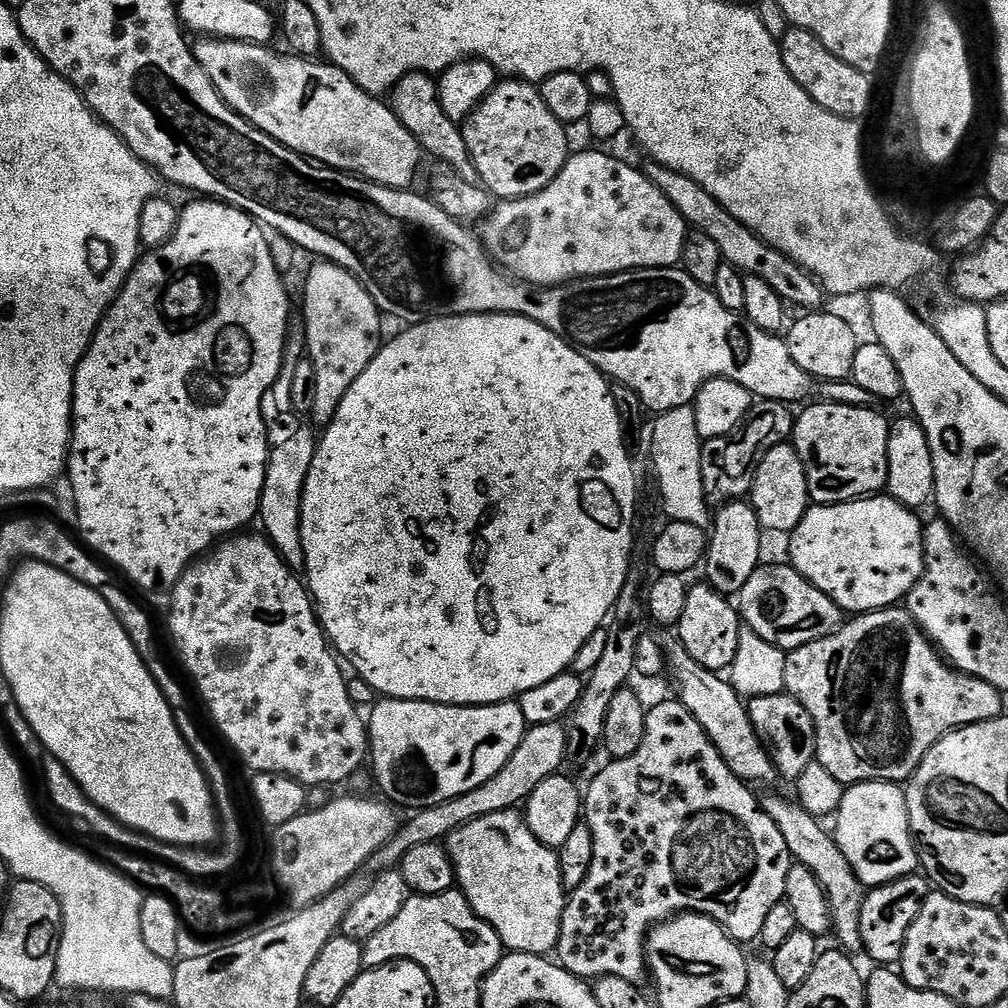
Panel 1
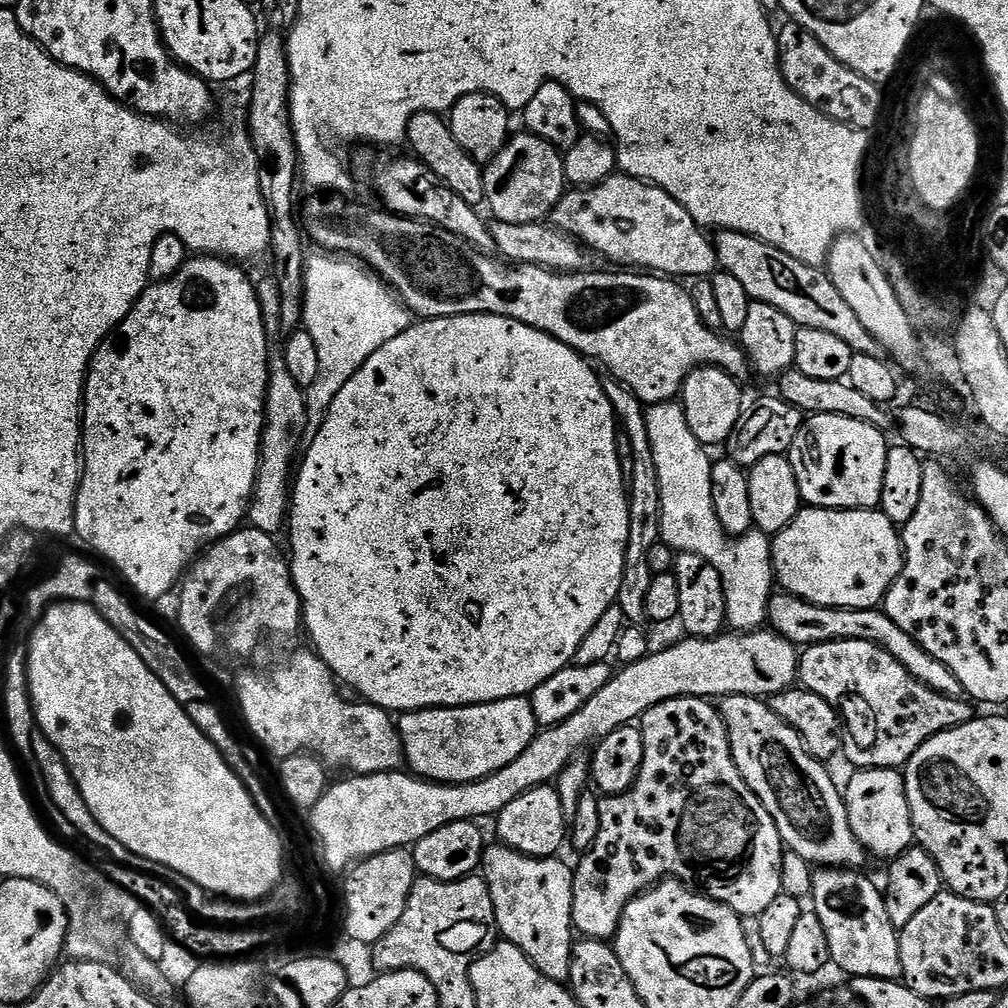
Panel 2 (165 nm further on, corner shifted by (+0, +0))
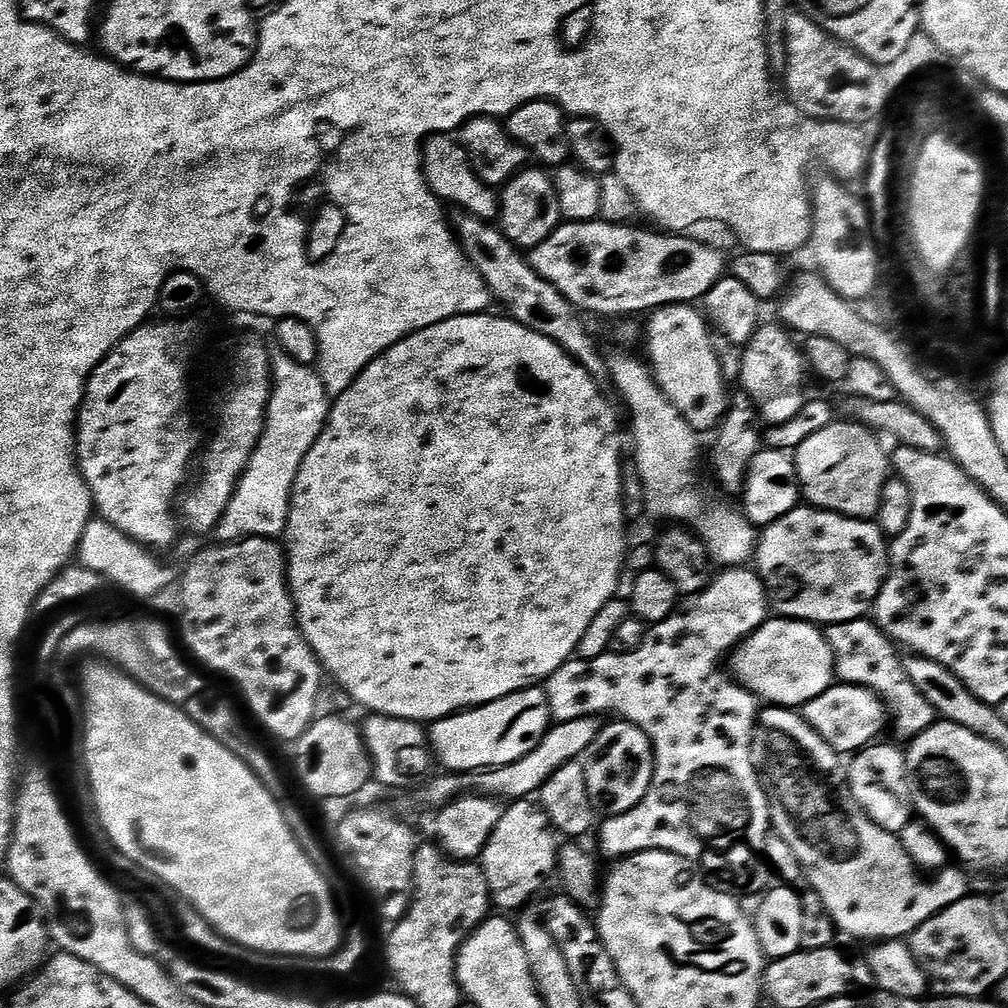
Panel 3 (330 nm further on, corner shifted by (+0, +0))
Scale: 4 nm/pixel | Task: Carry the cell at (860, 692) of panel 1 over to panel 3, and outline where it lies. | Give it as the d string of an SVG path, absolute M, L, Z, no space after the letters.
M865 618L829 624L823 629L823 634L834 654L836 680L842 684L853 684L874 690L874 694L882 698L884 707L888 709L891 727L896 727L897 734L905 736L905 741L915 740L931 724L937 723L938 717L934 706L930 706L930 702L926 702L926 698L918 694L918 686L914 686L914 682L910 682L906 674L904 660L896 657L897 649L889 636L881 628L876 627L875 619Z

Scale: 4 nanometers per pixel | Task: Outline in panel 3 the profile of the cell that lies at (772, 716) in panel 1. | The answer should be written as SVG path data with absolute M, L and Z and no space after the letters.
M833 683L818 698L810 698L802 709L806 723L830 745L837 754L855 754L879 741L884 732L884 724L889 723L888 709L884 707L882 698L874 694L874 690L854 686L853 684Z

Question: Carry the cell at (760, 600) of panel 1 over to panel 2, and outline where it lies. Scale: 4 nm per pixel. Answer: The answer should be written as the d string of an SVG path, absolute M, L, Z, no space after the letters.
M780 590L768 602L768 624L771 631L786 637L797 646L824 644L828 640L861 640L876 644L885 648L899 664L906 666L914 679L930 686L930 690L943 696L960 698L965 695L958 678L954 678L954 674L950 674L950 670L942 666L942 662L938 662L934 654L922 650L922 646L918 646L918 642L914 642L914 638L910 638L910 634L906 634L906 630L902 630L902 626L898 626L898 622L890 619L879 607L823 608Z

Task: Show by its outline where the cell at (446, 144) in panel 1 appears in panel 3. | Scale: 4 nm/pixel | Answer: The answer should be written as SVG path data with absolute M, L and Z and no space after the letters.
M448 134L429 136L424 142L424 180L435 196L445 205L453 204L466 216L473 216L485 222L492 222L500 214L500 197L497 189L491 188L470 166L466 150L462 150L459 139Z

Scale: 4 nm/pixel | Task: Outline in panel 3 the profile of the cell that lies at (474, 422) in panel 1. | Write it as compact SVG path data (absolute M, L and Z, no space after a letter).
M481 314L478 316L455 316L446 322L438 322L434 326L426 326L422 330L412 332L404 340L390 346L378 358L370 361L362 370L362 374L351 384L341 396L331 401L328 410L328 421L314 446L310 446L310 454L302 462L302 470L298 470L298 478L292 491L292 505L288 528L283 534L286 543L286 559L288 562L288 589L292 591L292 601L296 604L296 623L300 625L300 633L312 648L312 653L320 661L320 667L336 679L339 687L349 692L356 706L377 716L393 716L403 720L417 722L435 722L453 716L469 708L477 708L483 704L494 702L498 698L506 698L523 688L535 688L547 681L568 660L576 655L578 642L582 642L582 634L586 634L590 622L594 622L598 610L606 606L606 602L617 599L620 588L620 571L626 568L626 544L624 548L624 491L620 481L620 424L616 421L616 412L612 404L603 396L601 385L580 365L573 356L568 356L559 344L550 338L522 326L517 320L505 318L503 315Z

